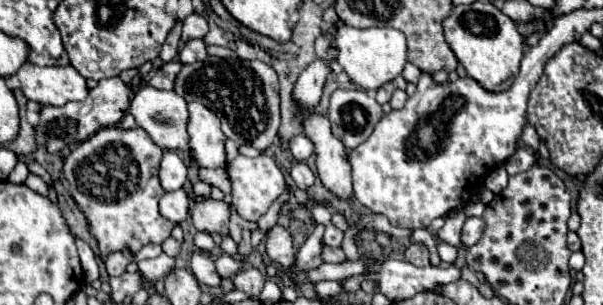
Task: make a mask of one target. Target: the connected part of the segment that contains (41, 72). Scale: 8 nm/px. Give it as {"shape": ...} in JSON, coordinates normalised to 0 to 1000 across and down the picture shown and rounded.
{"shape":[[[41,207],[28,233],[28,252],[41,318],[68,344],[104,351],[114,331],[138,331],[148,305],[141,259],[118,213],[61,220],[55,207]]]}

